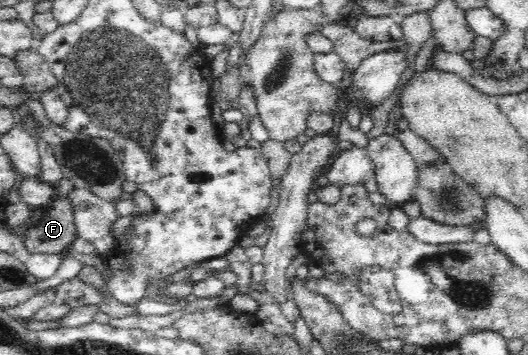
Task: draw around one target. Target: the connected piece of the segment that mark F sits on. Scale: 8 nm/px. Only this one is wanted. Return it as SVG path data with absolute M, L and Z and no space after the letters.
M61 178L57 182L55 194L52 201L40 209L40 212L33 218L33 222L21 227L19 236L23 241L24 249L31 254L56 254L64 255L71 244L79 238L77 227L75 226L72 192L73 183L68 178Z

